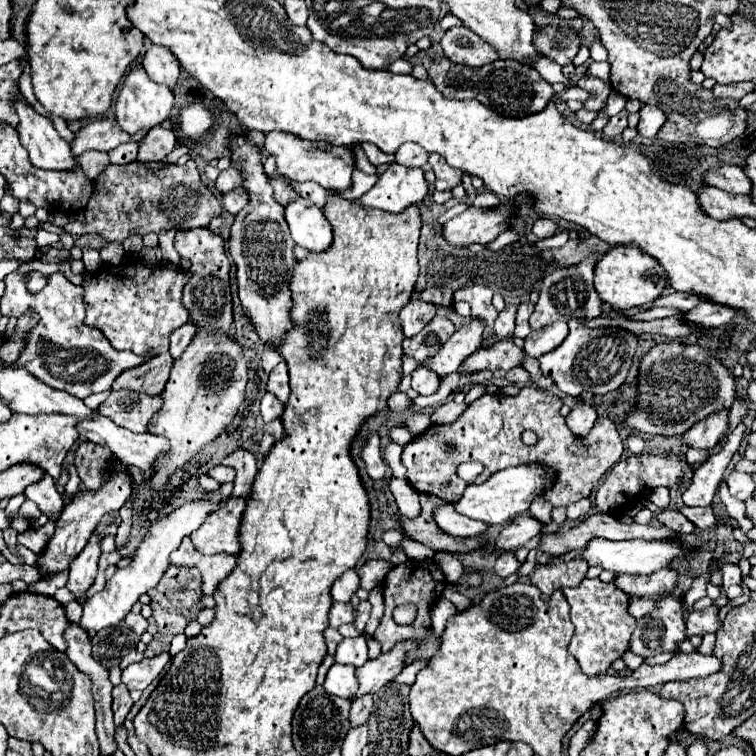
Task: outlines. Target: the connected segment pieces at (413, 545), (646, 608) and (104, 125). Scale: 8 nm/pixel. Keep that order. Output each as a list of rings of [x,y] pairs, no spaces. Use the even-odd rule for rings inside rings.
[[[404,538],[400,542],[400,546],[390,546],[392,552],[398,552],[402,550],[410,560],[425,560],[426,558],[433,559],[435,552],[430,550],[430,548],[418,544],[418,542],[412,542],[410,538]]]
[[[632,598],[632,600],[628,600],[628,614],[634,618],[642,618],[644,614],[652,612],[654,604],[656,602],[650,598]]]
[[[102,118],[102,120],[86,124],[76,134],[76,138],[72,142],[72,152],[74,152],[74,156],[78,156],[78,154],[82,154],[86,150],[110,152],[110,150],[114,150],[116,146],[120,146],[124,142],[130,142],[130,140],[138,142],[142,136],[144,136],[144,130],[136,132],[136,134],[126,134],[124,130],[120,130],[116,120]]]

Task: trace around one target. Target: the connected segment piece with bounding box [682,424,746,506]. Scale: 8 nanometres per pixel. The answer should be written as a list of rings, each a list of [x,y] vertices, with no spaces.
[[[740,424],[730,436],[728,442],[724,446],[724,450],[720,454],[714,454],[712,458],[708,458],[700,470],[696,470],[692,484],[684,490],[682,494],[682,502],[686,506],[710,506],[712,498],[716,494],[716,488],[724,476],[724,470],[728,468],[732,456],[738,452],[742,436],[744,436],[746,426]]]

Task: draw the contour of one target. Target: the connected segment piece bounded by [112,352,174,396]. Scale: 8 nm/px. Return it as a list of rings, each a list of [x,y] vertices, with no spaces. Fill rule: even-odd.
[[[158,354],[154,358],[150,358],[144,366],[136,366],[132,370],[124,370],[124,374],[120,374],[120,378],[116,378],[112,390],[134,390],[134,392],[146,392],[146,394],[162,394],[166,382],[168,382],[168,374],[172,368],[172,356],[166,354]]]

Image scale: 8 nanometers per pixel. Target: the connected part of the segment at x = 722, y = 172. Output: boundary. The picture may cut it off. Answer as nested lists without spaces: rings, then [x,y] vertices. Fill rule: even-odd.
[[[720,166],[704,174],[704,186],[716,186],[730,194],[750,194],[750,180],[740,166]]]

